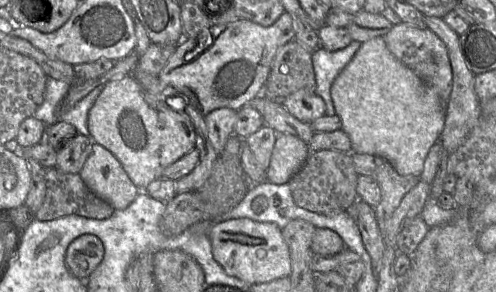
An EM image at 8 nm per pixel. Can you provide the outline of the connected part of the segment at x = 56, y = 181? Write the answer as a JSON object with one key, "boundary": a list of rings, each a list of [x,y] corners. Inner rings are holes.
{"boundary":[[[44,167],[46,193],[34,217],[51,221],[68,215],[91,219],[108,219],[114,208],[96,196],[79,174],[63,173],[58,168]]]}

